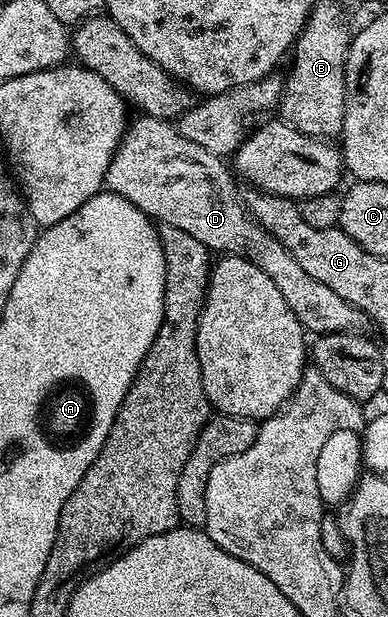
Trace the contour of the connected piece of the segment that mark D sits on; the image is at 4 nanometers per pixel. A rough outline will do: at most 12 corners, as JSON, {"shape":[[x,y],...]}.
{"shape":[[171,120],[125,129],[104,176],[153,222],[247,257],[309,334],[364,333],[253,219],[225,158]]}

